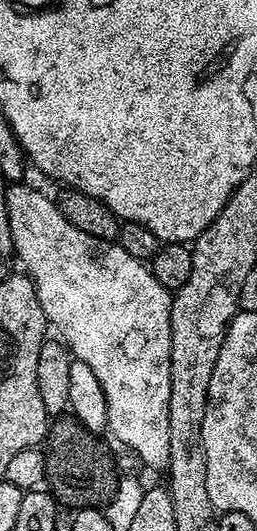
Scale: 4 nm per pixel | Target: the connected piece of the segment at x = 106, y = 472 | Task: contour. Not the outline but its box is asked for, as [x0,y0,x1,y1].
[44,417,120,508]

